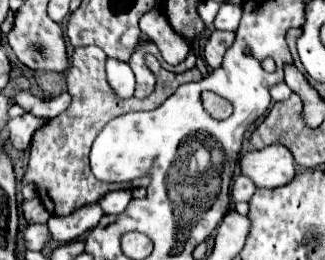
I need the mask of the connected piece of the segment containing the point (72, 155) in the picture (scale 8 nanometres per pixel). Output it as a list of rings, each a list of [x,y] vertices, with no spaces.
[[[85,46],[85,48],[73,50],[71,66],[67,70],[67,88],[73,96],[73,102],[61,116],[53,118],[47,126],[37,130],[37,134],[33,136],[31,148],[29,148],[29,164],[27,164],[27,172],[23,176],[23,184],[33,184],[37,188],[39,200],[43,202],[47,212],[51,212],[55,216],[69,216],[77,208],[83,208],[87,204],[101,200],[111,190],[147,188],[149,178],[137,178],[127,184],[105,184],[105,192],[103,192],[103,182],[99,182],[91,174],[91,168],[89,168],[89,150],[97,136],[97,130],[101,130],[115,116],[121,116],[121,114],[127,114],[133,110],[153,110],[155,106],[161,106],[165,102],[165,98],[169,98],[181,84],[195,82],[195,80],[203,78],[203,72],[197,68],[191,68],[183,74],[173,74],[173,72],[167,72],[161,68],[155,74],[157,88],[153,90],[153,94],[149,94],[143,100],[139,100],[139,98],[123,100],[107,84],[105,62],[107,62],[107,54],[97,46]]]

